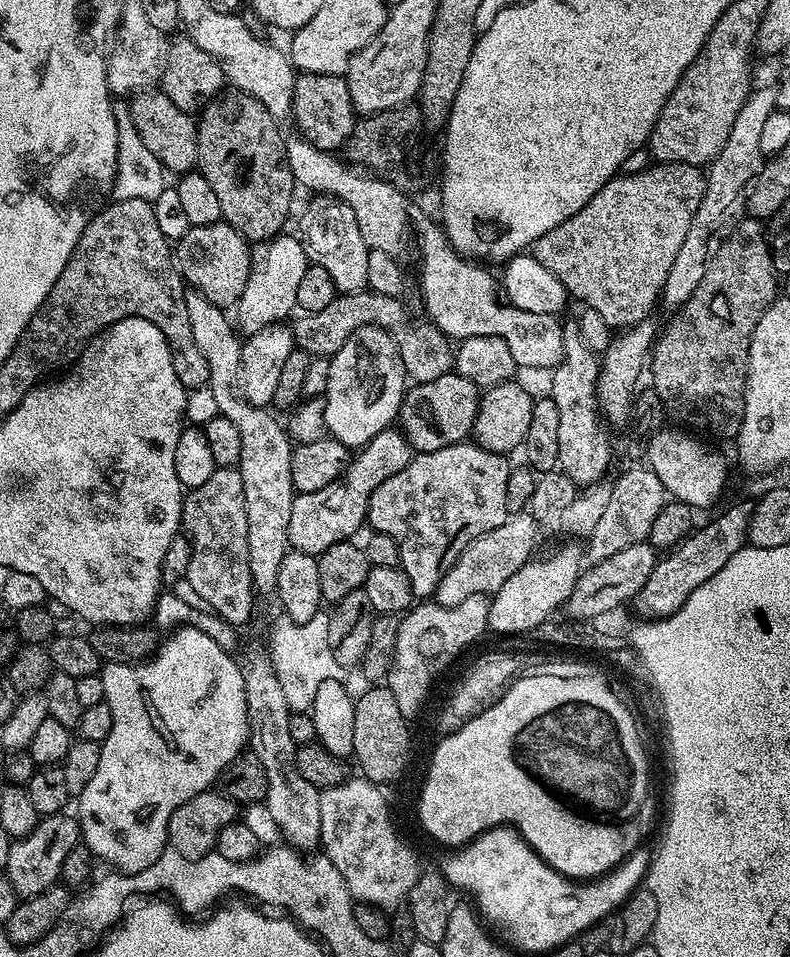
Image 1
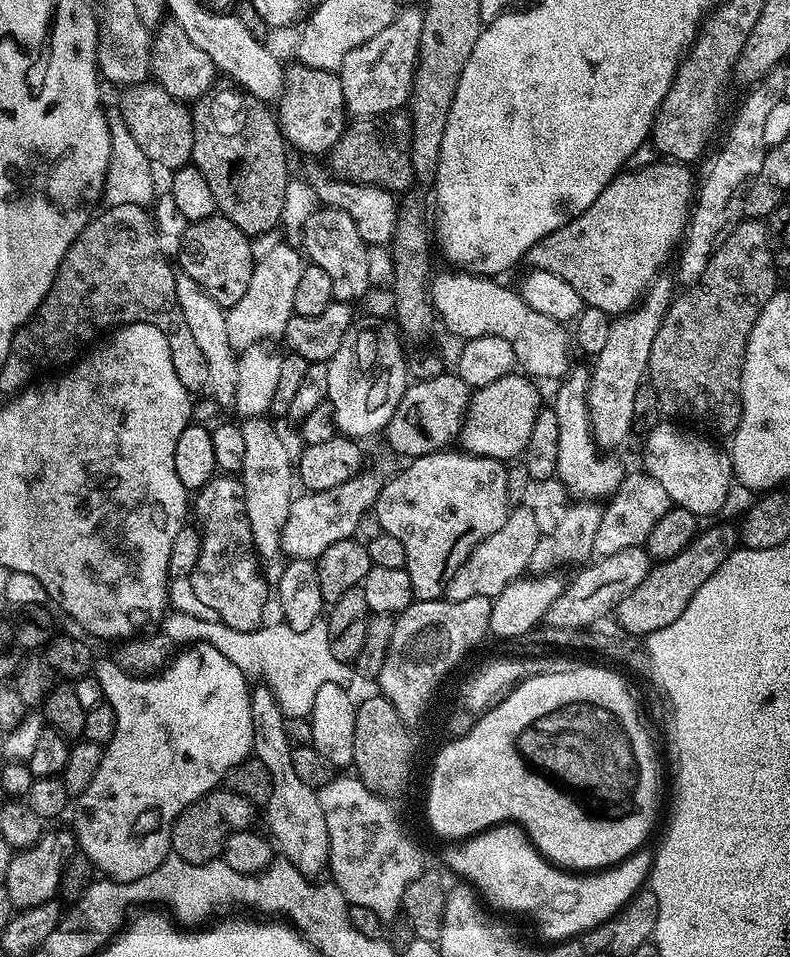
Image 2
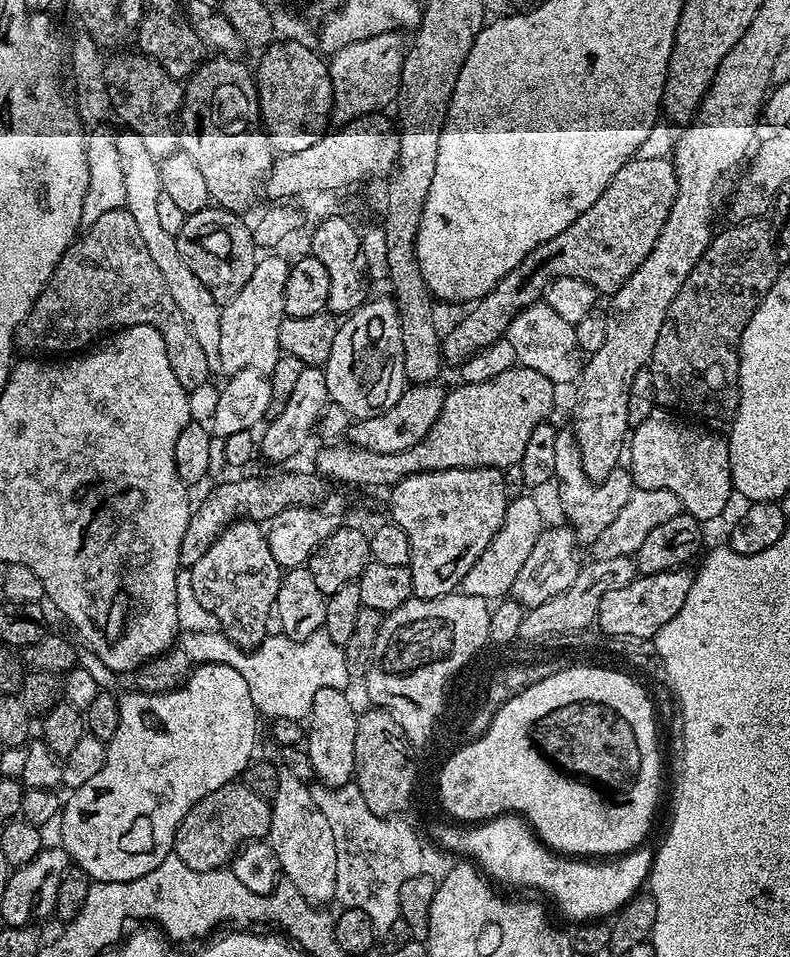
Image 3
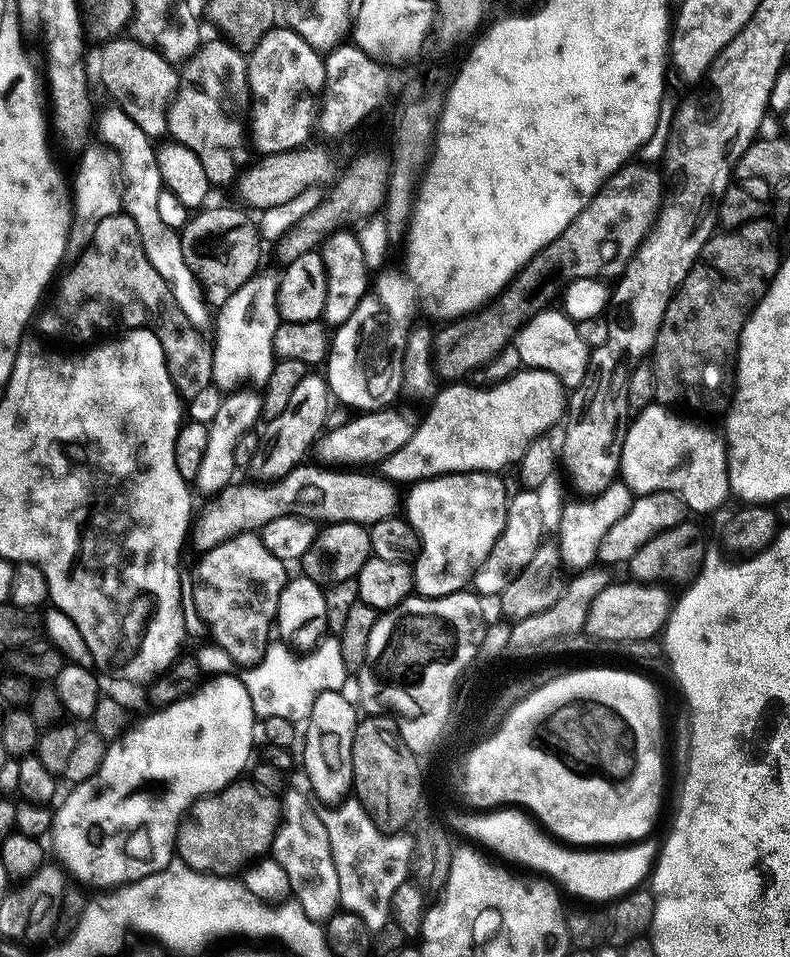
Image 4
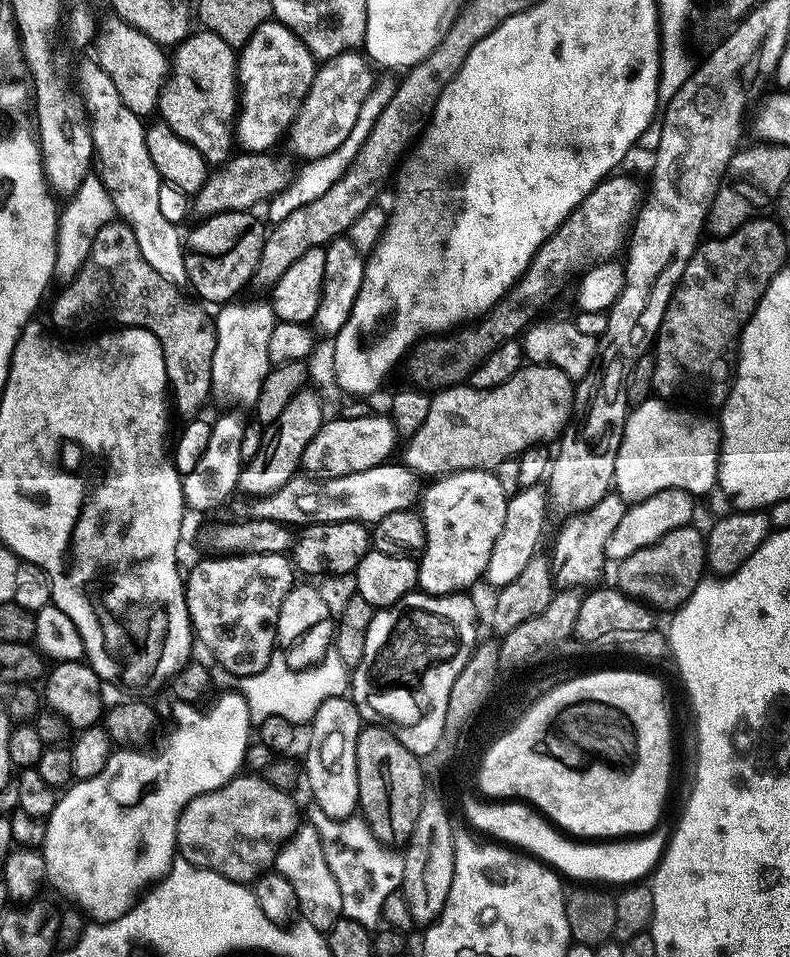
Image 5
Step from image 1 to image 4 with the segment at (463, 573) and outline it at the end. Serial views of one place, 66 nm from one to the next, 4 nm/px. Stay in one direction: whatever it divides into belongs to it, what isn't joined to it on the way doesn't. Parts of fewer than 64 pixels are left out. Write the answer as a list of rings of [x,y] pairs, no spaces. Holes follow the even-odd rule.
[[[520,490],[508,501],[506,526],[494,542],[494,550],[482,562],[474,577],[474,588],[481,597],[499,597],[507,584],[534,558],[535,551],[541,546],[544,536],[544,512],[540,509],[540,495],[536,490]]]

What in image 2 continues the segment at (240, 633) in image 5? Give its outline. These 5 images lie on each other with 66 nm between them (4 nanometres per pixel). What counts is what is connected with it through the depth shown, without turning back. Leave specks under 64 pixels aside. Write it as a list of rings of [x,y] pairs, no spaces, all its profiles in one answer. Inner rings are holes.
[[[217,474],[212,481],[199,489],[194,496],[194,512],[204,519],[202,523],[202,543],[200,553],[196,559],[196,565],[190,577],[192,592],[196,600],[204,608],[209,608],[211,615],[220,623],[230,626],[239,632],[255,632],[265,623],[264,607],[268,604],[268,592],[270,596],[270,584],[260,573],[262,560],[256,551],[252,535],[250,534],[250,522],[244,509],[244,486],[235,475]]]

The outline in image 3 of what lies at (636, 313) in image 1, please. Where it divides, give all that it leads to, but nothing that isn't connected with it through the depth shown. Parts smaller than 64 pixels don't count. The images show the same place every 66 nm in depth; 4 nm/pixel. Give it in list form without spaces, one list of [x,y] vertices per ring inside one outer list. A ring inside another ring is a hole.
[[[633,158],[625,162],[622,170],[614,174],[614,178],[606,186],[606,190],[562,234],[542,242],[523,260],[514,270],[510,270],[491,292],[481,296],[476,308],[469,314],[465,320],[460,320],[453,326],[442,340],[442,356],[445,361],[448,360],[453,366],[459,366],[472,356],[477,356],[483,348],[489,348],[491,344],[505,339],[508,327],[521,310],[528,308],[531,304],[537,303],[545,295],[546,289],[553,280],[565,276],[575,280],[585,280],[591,288],[595,288],[597,293],[615,294],[619,291],[642,266],[642,262],[654,250],[654,242],[658,242],[658,234],[662,226],[666,226],[666,218],[674,206],[674,198],[678,190],[676,181],[676,165],[668,158]]]

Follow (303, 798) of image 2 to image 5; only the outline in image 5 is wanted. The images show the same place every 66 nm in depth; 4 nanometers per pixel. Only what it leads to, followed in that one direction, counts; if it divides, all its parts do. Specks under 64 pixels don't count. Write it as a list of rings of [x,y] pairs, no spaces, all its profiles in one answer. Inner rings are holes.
[[[301,823],[296,833],[285,844],[281,844],[274,868],[282,874],[282,878],[286,878],[286,882],[290,882],[290,886],[294,886],[294,894],[298,894],[299,915],[303,923],[327,933],[340,920],[343,910],[341,891],[338,890],[337,879],[326,864],[322,840],[312,824]]]

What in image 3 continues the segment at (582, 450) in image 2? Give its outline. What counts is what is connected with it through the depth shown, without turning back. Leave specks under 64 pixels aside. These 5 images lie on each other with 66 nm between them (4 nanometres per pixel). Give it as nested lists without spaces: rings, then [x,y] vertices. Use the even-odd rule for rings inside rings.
[[[571,434],[558,435],[557,447],[558,466],[556,467],[555,483],[560,484],[560,500],[564,503],[563,518],[575,531],[575,535],[591,542],[614,522],[618,510],[630,502],[630,494],[634,490],[632,473],[627,467],[618,466],[608,477],[599,482],[591,480],[584,472],[584,464],[580,461],[580,451],[576,445],[576,437]]]

